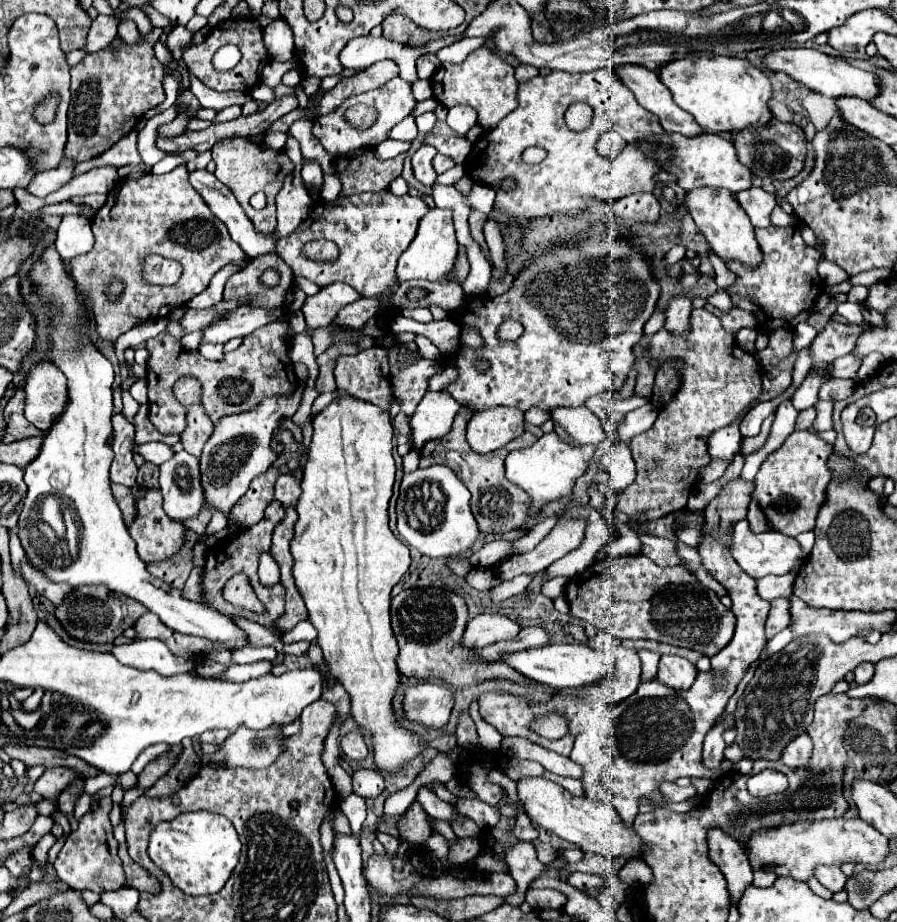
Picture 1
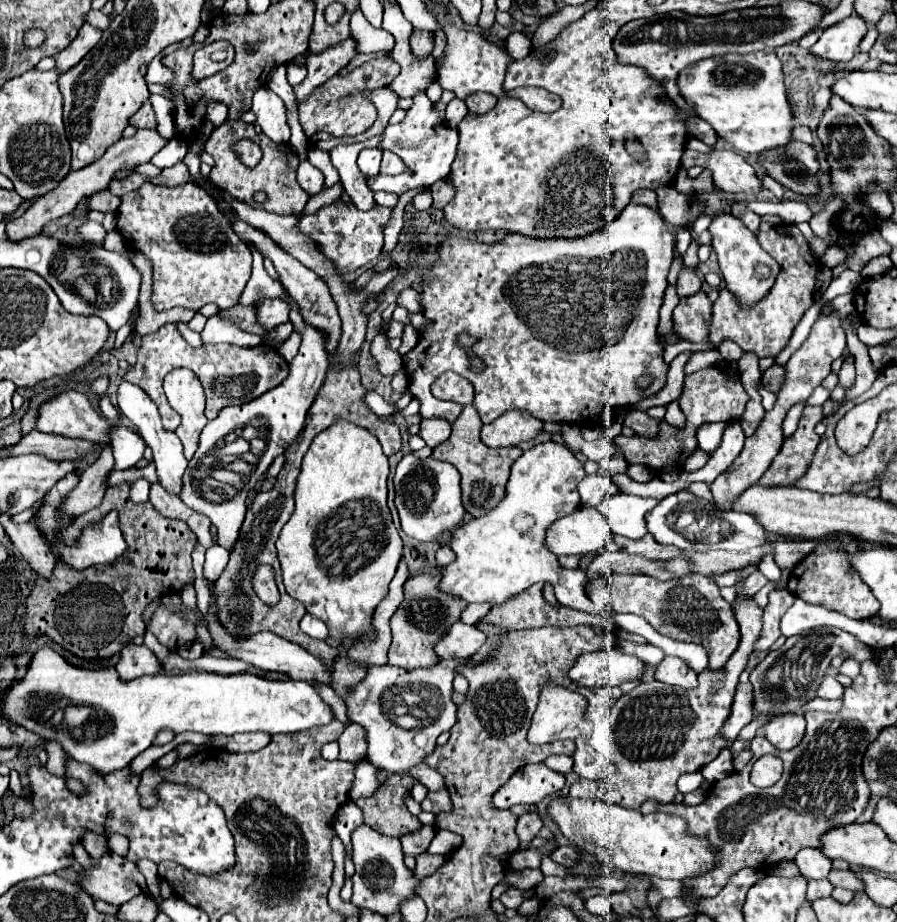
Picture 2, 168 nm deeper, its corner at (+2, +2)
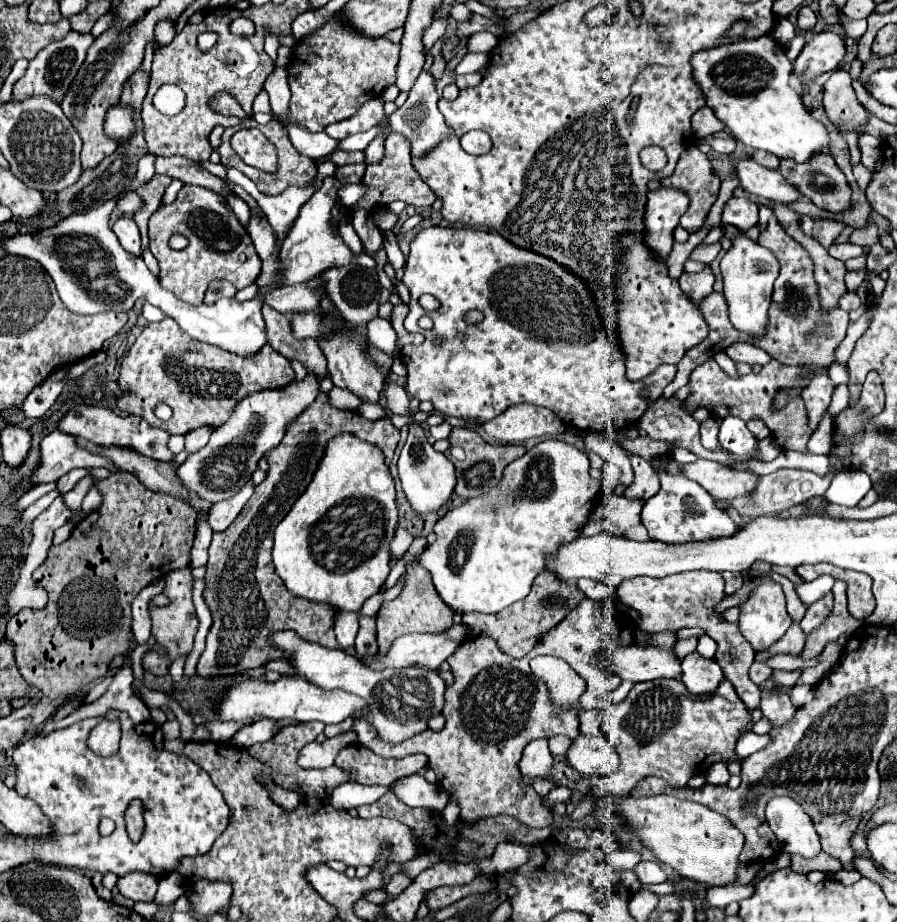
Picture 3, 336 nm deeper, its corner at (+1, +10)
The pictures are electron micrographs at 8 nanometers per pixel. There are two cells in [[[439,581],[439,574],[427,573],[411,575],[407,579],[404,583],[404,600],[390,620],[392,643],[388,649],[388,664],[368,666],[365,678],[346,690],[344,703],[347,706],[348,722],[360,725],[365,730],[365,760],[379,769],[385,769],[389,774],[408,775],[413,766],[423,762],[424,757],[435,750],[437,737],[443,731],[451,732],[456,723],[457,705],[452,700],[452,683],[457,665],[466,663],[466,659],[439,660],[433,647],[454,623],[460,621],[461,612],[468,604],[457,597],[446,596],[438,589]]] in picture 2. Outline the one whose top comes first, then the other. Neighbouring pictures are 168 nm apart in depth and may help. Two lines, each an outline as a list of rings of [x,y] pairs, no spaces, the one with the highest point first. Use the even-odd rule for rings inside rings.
[[[439,574],[411,575],[404,583],[404,600],[391,617],[392,643],[388,649],[388,664],[402,669],[433,667],[439,660],[433,650],[454,623],[460,621],[461,612],[468,605],[457,597],[446,596],[438,589]]]
[[[466,659],[440,660],[433,667],[418,669],[402,669],[389,664],[368,666],[365,678],[356,682],[355,686],[349,686],[344,698],[348,722],[360,725],[365,730],[365,760],[379,769],[385,769],[389,774],[401,776],[408,775],[413,766],[423,762],[424,757],[435,750],[437,737],[443,731],[451,732],[456,723],[457,705],[452,700],[452,683],[457,665],[463,663],[466,663]]]

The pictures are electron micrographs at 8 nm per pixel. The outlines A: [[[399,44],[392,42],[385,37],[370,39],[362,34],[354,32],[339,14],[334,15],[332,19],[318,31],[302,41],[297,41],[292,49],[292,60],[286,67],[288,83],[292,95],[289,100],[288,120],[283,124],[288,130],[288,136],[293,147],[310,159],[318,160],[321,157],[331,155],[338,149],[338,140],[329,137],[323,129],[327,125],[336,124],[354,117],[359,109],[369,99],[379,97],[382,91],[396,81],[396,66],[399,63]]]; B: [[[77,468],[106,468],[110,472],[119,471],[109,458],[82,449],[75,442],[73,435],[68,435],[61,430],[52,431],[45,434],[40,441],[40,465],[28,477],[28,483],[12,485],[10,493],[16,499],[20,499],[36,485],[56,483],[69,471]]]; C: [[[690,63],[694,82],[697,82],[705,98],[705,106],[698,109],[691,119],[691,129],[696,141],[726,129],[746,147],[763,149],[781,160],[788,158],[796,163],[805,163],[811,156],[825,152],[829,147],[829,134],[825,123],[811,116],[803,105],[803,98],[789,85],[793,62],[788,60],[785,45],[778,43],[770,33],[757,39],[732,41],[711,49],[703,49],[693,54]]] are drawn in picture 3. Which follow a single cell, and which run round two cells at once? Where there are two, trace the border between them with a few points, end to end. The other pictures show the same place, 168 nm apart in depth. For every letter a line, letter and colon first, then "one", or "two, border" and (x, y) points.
A: two, border (287, 120), (297, 121), (311, 131), (322, 131)
B: one
C: two, border (705, 106), (716, 117), (726, 128)

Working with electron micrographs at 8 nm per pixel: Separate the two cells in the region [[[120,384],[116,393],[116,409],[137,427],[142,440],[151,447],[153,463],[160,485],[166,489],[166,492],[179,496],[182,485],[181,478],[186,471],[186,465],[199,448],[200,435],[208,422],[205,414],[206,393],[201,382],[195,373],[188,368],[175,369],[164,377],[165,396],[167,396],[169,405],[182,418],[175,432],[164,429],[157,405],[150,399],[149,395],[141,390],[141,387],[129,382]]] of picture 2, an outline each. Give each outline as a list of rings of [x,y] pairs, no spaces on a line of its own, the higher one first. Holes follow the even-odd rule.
[[[178,368],[168,373],[168,375],[164,377],[164,392],[169,401],[169,405],[171,405],[176,413],[179,413],[180,418],[182,418],[179,427],[177,427],[174,433],[177,434],[177,437],[179,437],[183,444],[185,458],[190,460],[199,448],[200,435],[208,422],[205,414],[206,393],[202,388],[201,382],[197,376],[195,376],[195,373],[188,368]]]
[[[122,382],[120,384],[116,393],[116,409],[137,427],[142,440],[151,447],[153,463],[160,480],[160,485],[166,489],[166,492],[179,496],[179,490],[182,485],[181,478],[186,471],[186,465],[188,465],[183,444],[176,433],[164,429],[157,405],[150,399],[149,395],[141,390],[141,387],[129,382]]]

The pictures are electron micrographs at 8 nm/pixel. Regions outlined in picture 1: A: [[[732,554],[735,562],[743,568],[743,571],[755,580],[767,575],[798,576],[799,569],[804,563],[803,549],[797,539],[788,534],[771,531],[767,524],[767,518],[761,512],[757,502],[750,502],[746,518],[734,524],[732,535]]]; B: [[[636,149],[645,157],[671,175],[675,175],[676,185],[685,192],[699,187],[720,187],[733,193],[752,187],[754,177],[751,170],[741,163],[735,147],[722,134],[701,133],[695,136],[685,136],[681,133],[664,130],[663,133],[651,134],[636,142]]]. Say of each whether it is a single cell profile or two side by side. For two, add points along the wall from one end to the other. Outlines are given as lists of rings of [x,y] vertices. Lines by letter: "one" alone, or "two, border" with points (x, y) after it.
A: two, border (746, 518), (748, 527), (752, 531), (757, 533), (770, 530)
B: one

